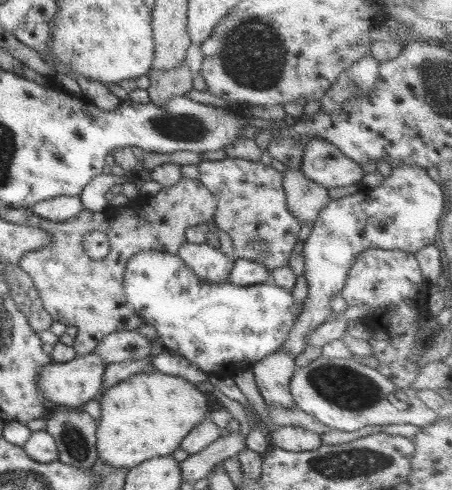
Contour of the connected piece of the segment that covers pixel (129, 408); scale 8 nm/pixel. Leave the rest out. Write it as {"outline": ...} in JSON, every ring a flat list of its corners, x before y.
{"outline":[[155,368,136,373,125,381,112,385,101,393,98,398,101,408,101,419,97,424,96,449,98,458,103,459,109,468,125,468,130,470,136,465,153,457,172,455,179,447,183,438,205,419,209,411,209,403,205,392,196,388,194,383,179,376,167,375]]}

